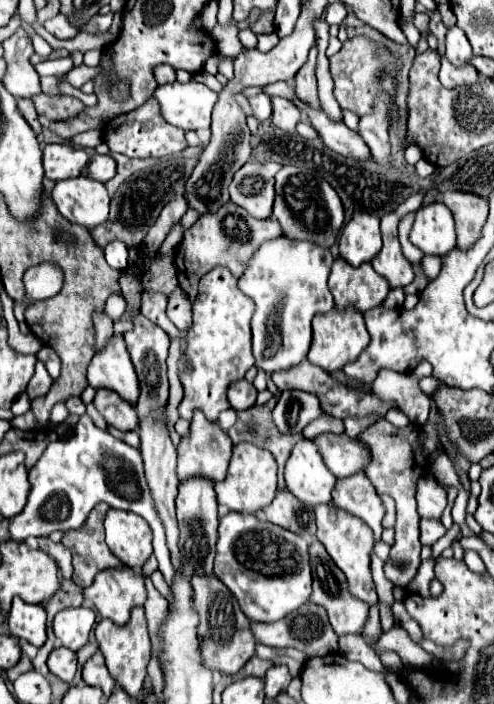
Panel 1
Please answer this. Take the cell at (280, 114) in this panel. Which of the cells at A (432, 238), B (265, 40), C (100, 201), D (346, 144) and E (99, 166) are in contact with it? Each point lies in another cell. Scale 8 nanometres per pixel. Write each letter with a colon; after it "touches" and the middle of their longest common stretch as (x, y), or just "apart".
A: apart
B: apart
C: apart
D: touches (298, 107)
E: apart

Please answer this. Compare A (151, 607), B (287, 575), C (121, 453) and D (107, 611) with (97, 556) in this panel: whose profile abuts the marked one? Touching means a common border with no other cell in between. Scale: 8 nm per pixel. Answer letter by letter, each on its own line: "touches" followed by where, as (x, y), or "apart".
A: apart
B: apart
C: touches (89, 515)
D: touches (101, 571)

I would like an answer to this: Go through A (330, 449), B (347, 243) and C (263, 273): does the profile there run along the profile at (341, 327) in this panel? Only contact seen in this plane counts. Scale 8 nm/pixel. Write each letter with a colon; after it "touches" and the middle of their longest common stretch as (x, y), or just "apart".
A: apart
B: apart
C: touches (311, 329)

